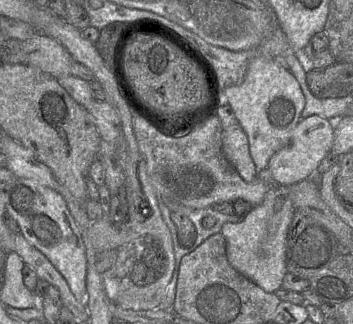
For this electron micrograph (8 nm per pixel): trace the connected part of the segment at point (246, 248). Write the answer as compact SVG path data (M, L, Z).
M272 186L263 201L254 206L241 221L225 223L221 228L226 240L226 255L230 265L268 293L274 293L281 288L287 273L286 237L294 211L288 186Z

